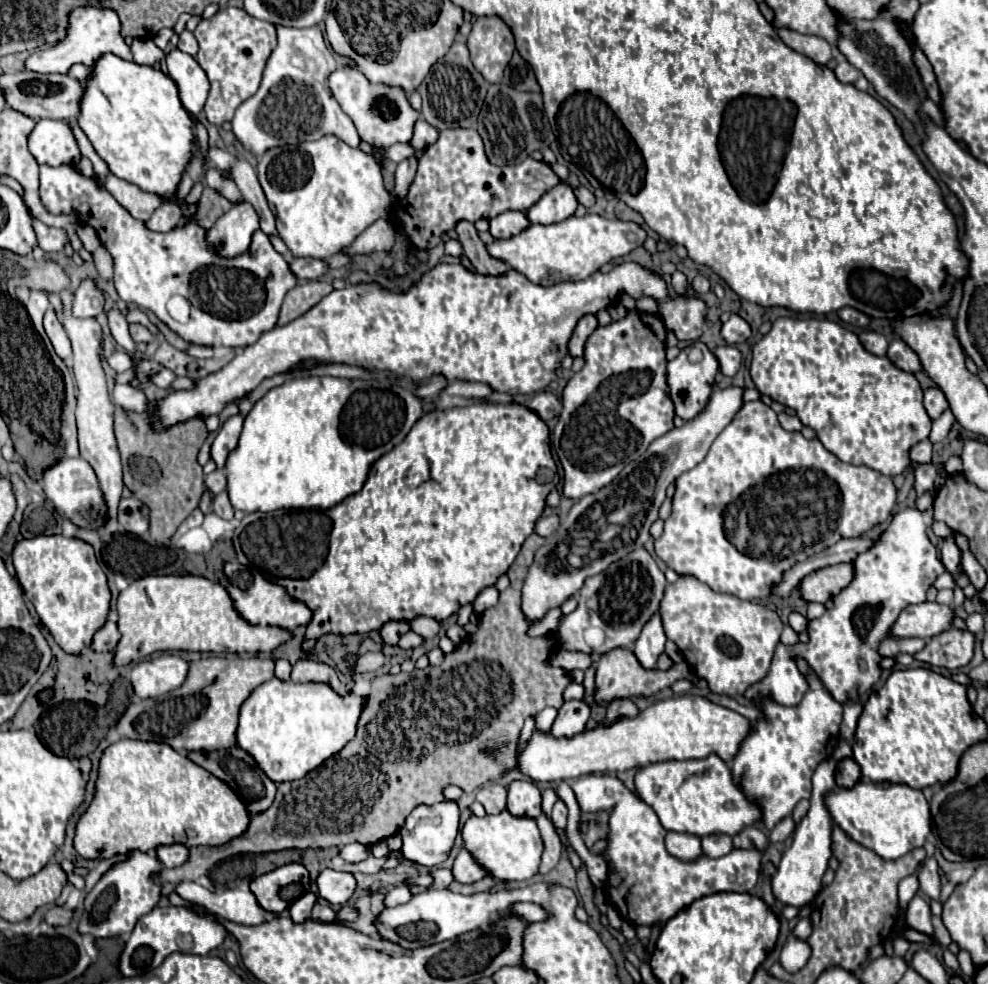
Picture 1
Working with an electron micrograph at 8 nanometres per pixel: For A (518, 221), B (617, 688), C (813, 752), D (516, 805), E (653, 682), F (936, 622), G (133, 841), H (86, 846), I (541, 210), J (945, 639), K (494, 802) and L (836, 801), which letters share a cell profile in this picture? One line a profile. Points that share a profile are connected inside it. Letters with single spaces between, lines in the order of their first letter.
A
B E
C
D
F
G H
I
J
K
L

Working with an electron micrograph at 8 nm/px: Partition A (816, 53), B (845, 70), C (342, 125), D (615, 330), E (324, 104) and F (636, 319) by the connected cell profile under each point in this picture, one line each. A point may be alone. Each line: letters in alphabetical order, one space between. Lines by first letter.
A
B
C E
D F

